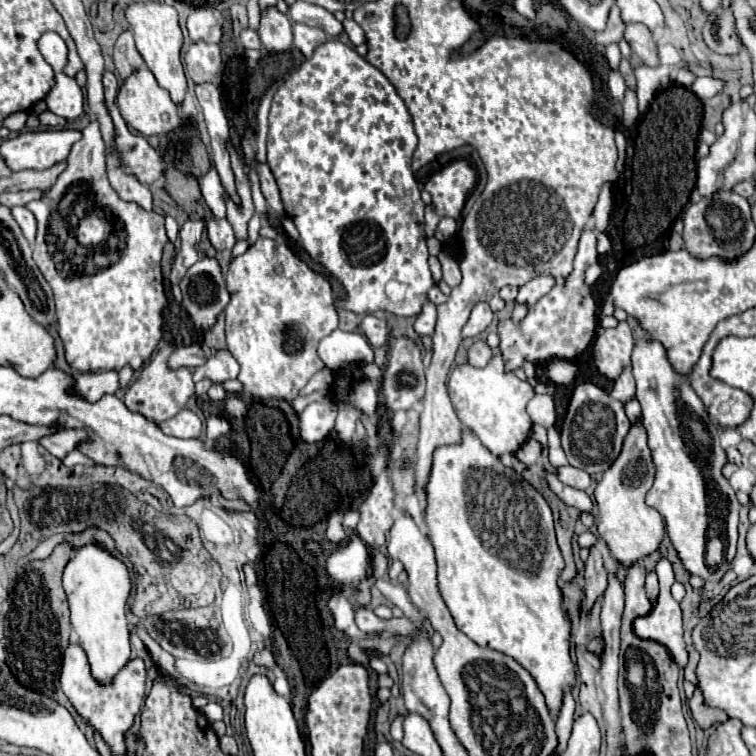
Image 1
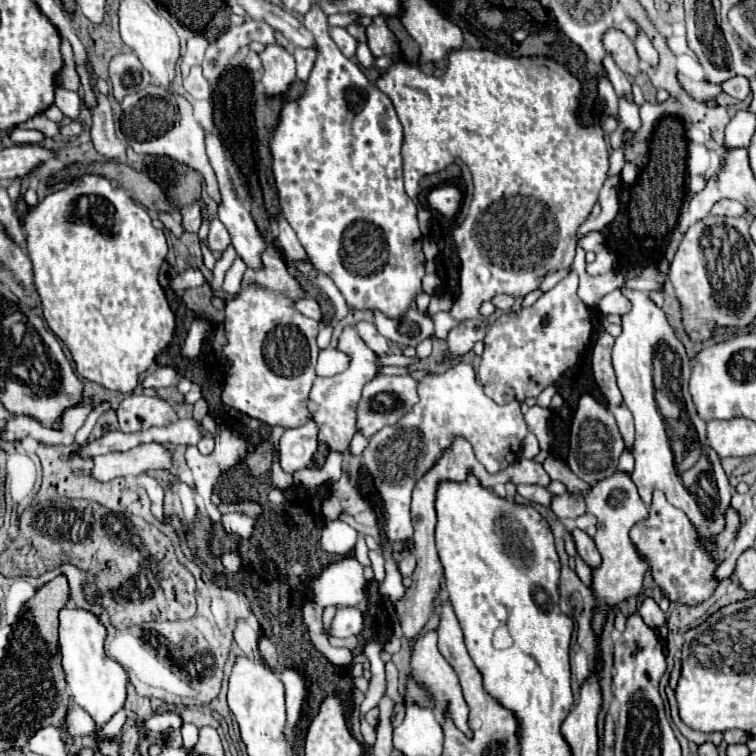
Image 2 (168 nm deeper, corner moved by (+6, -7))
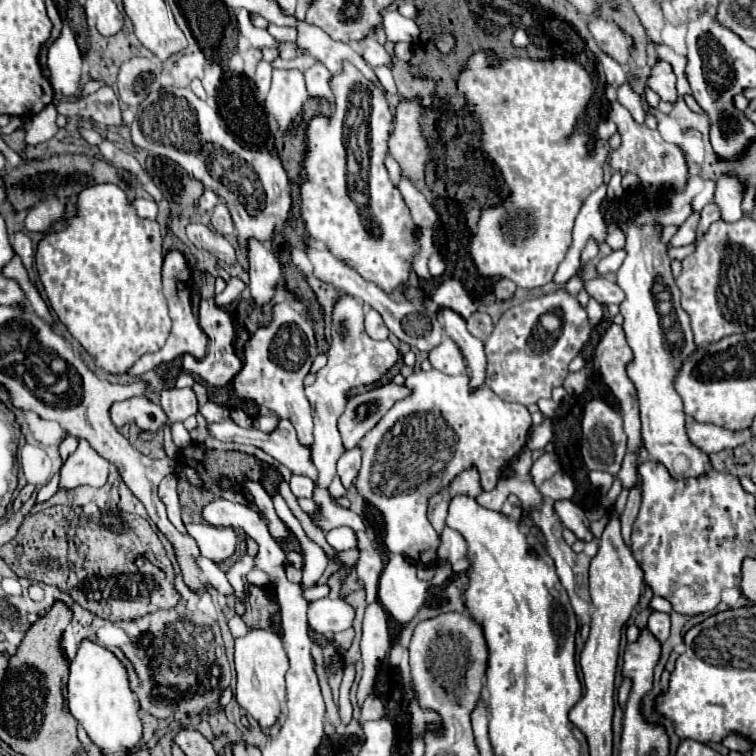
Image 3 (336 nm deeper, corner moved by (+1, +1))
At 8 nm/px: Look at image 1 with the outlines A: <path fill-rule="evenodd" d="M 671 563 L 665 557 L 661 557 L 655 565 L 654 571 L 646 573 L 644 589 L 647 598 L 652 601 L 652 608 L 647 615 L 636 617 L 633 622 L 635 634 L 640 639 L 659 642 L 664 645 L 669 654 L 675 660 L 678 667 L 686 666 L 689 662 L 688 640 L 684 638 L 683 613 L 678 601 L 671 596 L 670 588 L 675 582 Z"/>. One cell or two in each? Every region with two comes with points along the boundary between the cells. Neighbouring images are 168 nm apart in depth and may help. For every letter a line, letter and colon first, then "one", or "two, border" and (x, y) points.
A: two, border (655, 570), (659, 591), (653, 603)

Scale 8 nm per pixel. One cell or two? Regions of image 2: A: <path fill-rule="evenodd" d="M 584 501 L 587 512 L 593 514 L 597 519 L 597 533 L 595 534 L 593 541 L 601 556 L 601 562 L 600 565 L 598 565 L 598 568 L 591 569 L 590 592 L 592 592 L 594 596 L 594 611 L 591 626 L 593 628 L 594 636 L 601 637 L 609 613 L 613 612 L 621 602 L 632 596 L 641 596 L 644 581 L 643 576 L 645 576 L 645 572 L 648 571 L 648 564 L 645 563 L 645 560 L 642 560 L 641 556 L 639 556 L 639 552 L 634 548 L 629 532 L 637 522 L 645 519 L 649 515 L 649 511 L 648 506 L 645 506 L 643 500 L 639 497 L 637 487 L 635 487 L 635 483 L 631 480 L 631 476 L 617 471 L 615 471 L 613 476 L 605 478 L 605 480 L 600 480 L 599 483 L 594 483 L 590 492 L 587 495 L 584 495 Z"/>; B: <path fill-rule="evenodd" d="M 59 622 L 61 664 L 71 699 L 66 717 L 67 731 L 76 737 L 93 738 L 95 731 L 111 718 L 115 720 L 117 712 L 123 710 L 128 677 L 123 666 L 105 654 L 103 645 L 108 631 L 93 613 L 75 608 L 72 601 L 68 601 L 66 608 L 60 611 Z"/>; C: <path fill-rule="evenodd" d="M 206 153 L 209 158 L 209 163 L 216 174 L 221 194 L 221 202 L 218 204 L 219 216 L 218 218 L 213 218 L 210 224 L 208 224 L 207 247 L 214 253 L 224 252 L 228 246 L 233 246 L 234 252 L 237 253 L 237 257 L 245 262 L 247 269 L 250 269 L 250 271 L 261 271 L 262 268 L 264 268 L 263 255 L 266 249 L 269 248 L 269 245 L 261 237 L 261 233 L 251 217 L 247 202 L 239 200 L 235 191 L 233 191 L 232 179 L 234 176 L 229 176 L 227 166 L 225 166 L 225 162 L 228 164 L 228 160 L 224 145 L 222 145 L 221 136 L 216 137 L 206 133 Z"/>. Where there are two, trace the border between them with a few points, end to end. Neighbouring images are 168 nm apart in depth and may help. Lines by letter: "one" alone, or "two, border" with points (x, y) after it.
A: one
B: two, border (71, 704), (73, 703), (80, 707), (99, 727)
C: two, border (218, 218), (229, 236), (230, 245)

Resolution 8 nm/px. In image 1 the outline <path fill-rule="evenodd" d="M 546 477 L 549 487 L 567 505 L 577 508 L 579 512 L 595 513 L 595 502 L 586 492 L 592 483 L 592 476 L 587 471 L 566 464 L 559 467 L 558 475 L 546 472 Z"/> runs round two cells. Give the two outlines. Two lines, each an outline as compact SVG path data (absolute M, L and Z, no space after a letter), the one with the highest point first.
M566 464L564 467L559 467L558 478L565 485L583 491L589 489L592 483L592 476L587 471L576 469L569 464Z
M546 472L547 482L552 491L567 505L577 508L579 512L595 513L595 502L586 491L573 489L559 480L558 475Z

